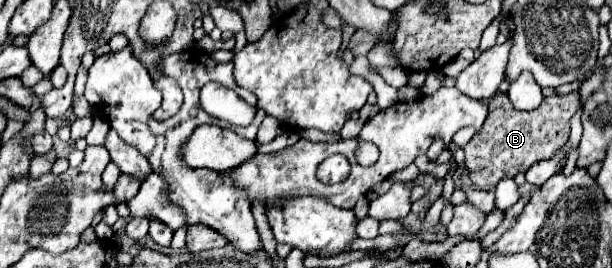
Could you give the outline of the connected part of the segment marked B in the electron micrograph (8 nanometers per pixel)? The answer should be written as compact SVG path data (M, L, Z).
M498 92L488 106L492 108L488 120L484 122L482 130L476 132L474 138L464 146L470 180L480 190L494 190L502 178L514 178L518 172L526 172L530 164L550 158L568 142L570 118L582 104L578 92L572 92L566 96L544 98L540 108L532 112L520 112L510 104L506 94Z

